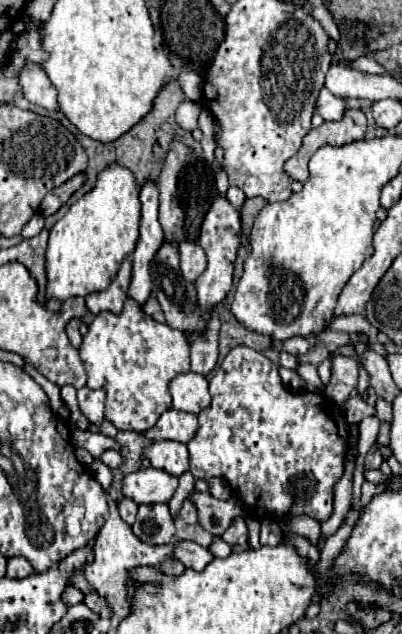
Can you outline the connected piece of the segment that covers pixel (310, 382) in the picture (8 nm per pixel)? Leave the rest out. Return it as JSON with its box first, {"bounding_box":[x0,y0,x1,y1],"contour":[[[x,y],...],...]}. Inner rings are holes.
{"bounding_box":[296,364,325,392],"contour":[[[299,364],[296,371],[306,382],[307,391],[322,392],[324,390],[325,386],[319,378],[317,367],[310,364]]]}

